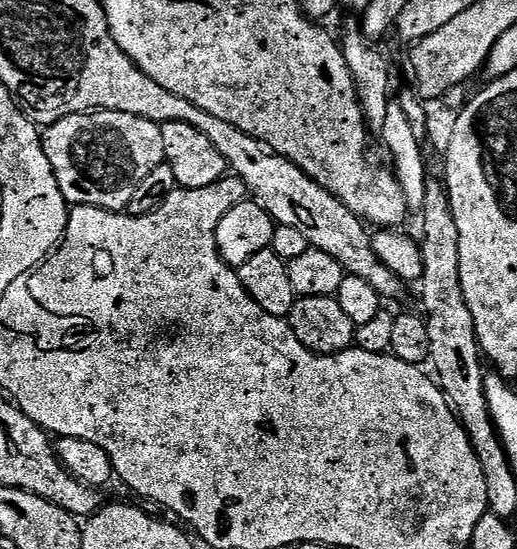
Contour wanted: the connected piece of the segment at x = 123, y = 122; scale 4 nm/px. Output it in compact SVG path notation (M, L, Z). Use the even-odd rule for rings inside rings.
M89 111L85 115L70 115L61 121L57 121L52 127L46 128L41 135L43 148L45 149L45 157L49 157L49 165L53 169L53 173L57 177L57 185L61 189L63 196L67 198L68 204L76 207L100 207L106 211L126 212L129 201L133 197L133 193L137 189L137 185L141 185L141 181L145 181L145 177L149 177L149 173L153 173L153 169L157 169L157 165L161 165L165 161L165 144L161 142L161 126L145 117L137 117L133 113L121 113L120 111Z

